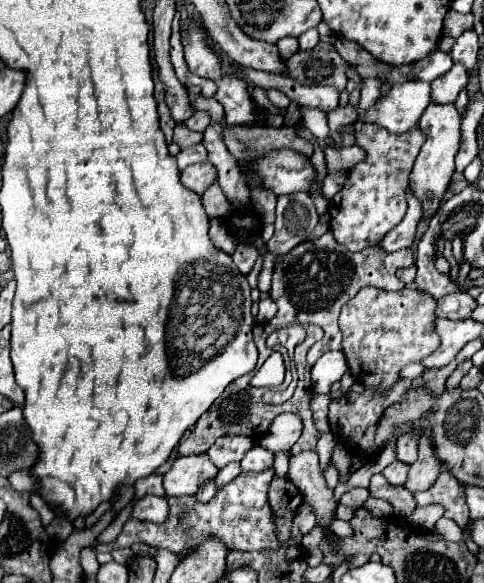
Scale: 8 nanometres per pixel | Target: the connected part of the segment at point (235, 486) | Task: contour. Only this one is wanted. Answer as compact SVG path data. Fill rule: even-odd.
M266 469L262 473L240 473L234 481L222 485L222 489L208 503L200 503L194 496L166 496L169 521L164 525L152 525L148 521L128 519L118 539L108 545L98 545L96 553L110 553L114 549L124 549L134 543L146 543L156 549L169 549L183 559L186 555L194 555L204 539L210 537L224 543L228 551L274 551L278 547L278 539L274 535L272 509L268 505L268 487L272 477L274 469Z

